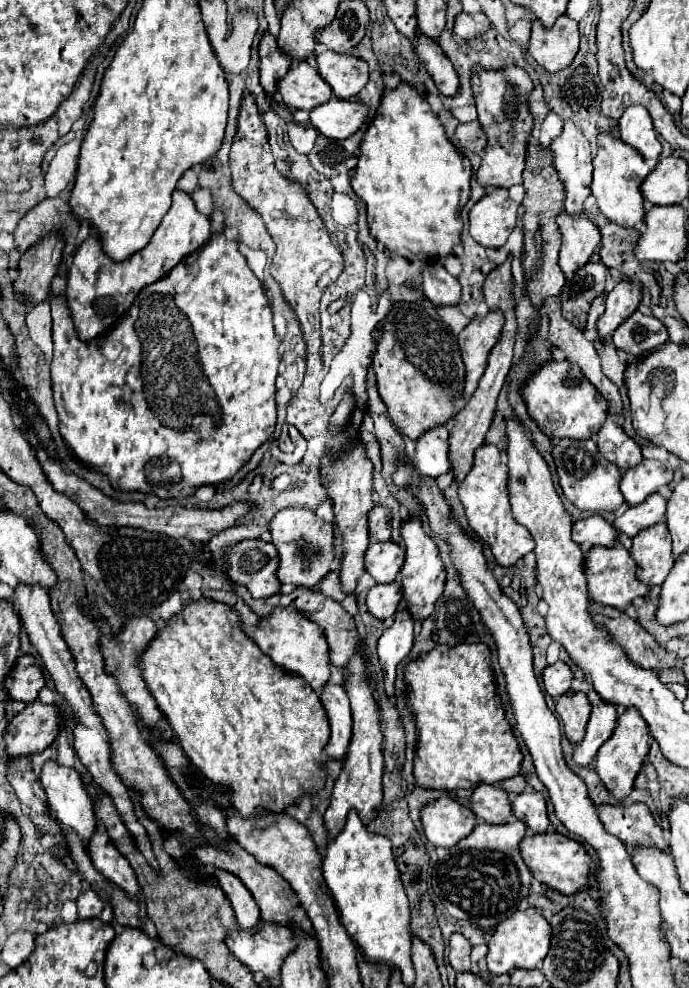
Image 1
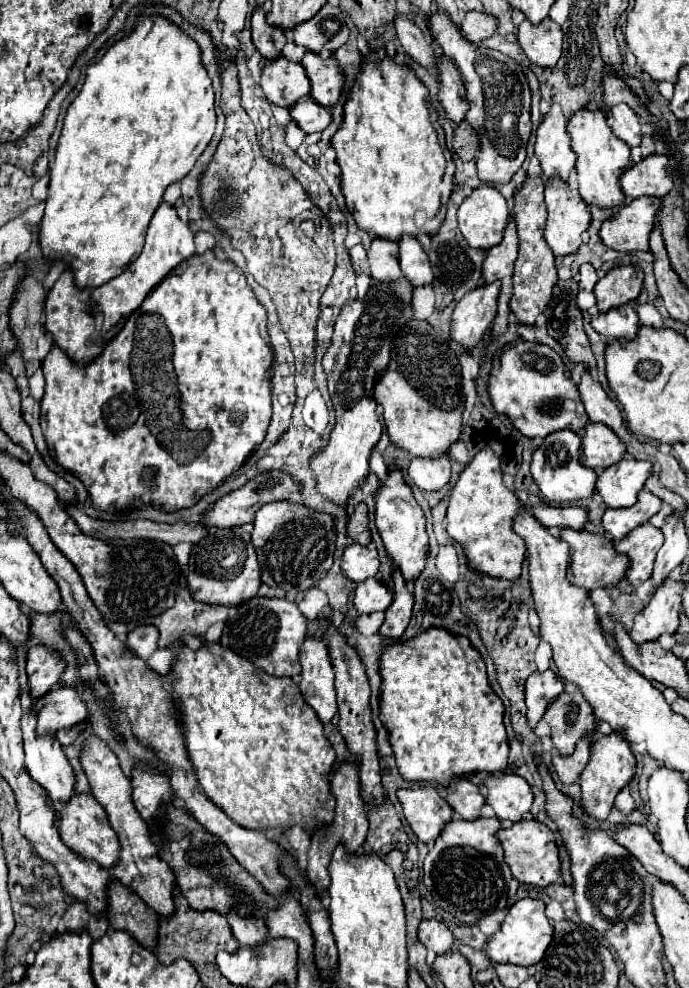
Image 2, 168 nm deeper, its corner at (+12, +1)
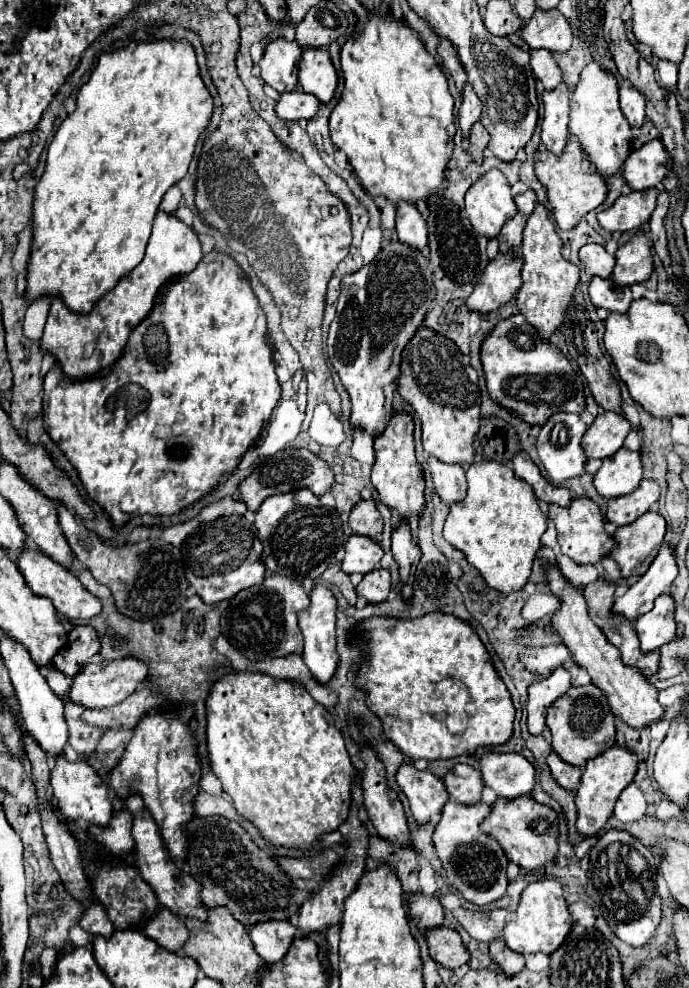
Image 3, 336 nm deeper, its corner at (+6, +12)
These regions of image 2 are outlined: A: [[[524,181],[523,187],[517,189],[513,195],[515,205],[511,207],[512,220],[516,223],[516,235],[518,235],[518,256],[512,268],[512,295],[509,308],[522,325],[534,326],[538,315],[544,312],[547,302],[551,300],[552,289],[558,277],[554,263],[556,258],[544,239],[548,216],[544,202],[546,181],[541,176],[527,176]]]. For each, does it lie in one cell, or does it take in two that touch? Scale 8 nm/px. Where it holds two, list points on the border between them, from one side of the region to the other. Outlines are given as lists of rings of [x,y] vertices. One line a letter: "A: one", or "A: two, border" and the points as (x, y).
A: one

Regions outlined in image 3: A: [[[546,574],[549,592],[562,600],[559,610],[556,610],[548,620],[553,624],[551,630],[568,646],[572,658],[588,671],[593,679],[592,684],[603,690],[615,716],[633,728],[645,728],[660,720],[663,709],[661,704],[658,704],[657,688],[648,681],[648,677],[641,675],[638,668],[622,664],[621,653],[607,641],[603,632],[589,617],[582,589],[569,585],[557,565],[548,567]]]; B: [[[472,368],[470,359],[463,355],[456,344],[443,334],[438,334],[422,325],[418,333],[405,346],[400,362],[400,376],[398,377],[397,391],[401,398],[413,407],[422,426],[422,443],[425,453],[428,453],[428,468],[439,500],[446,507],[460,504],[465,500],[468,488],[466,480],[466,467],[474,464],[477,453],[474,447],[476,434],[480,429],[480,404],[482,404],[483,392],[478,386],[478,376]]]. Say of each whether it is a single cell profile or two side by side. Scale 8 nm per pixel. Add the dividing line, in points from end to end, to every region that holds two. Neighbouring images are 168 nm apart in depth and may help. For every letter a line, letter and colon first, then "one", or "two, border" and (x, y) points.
A: one
B: two, border (429, 456), (434, 456), (447, 463), (462, 464), (465, 467)

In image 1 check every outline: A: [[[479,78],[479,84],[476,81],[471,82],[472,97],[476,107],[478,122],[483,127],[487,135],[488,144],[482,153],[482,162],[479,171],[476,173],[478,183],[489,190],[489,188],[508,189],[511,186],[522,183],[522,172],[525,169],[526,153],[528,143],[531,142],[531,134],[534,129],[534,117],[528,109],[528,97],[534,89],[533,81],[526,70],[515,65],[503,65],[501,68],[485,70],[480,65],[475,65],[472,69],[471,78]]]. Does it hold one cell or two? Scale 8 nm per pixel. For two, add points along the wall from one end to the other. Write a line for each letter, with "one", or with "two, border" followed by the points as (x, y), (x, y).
A: one

